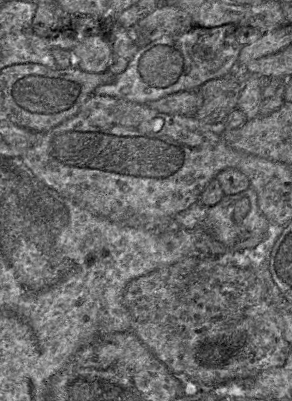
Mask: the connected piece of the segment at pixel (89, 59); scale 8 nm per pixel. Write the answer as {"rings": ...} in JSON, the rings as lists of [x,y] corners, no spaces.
{"rings":[[[101,36],[84,38],[72,49],[75,66],[89,73],[103,73],[108,70],[113,54],[111,44]]]}

